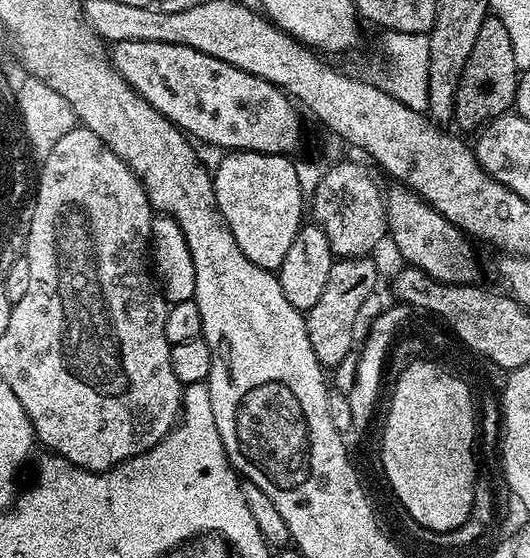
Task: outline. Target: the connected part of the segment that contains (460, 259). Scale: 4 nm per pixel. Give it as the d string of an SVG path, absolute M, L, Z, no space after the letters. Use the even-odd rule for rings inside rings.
M393 186L384 193L385 223L387 236L397 247L399 255L406 265L426 272L444 284L471 284L477 276L477 256L470 237L461 229L449 224L426 200L421 199L411 188ZM470 244L470 245L469 245Z

